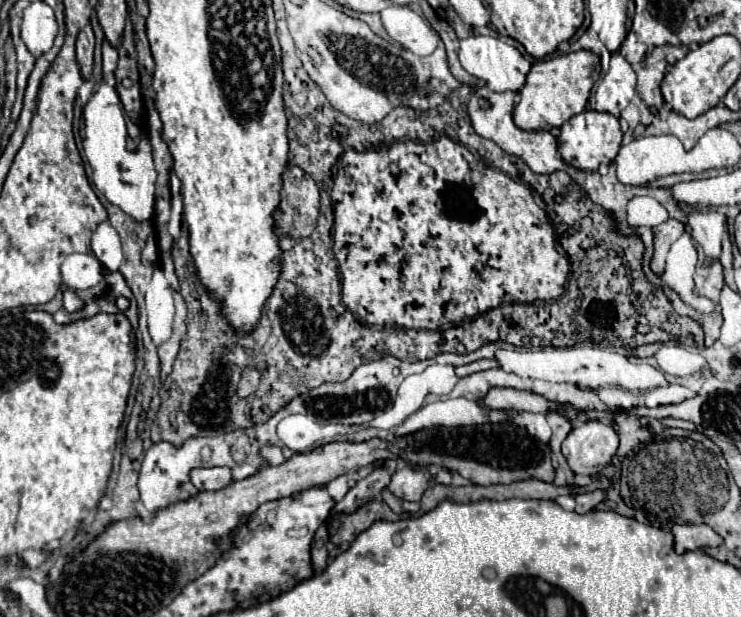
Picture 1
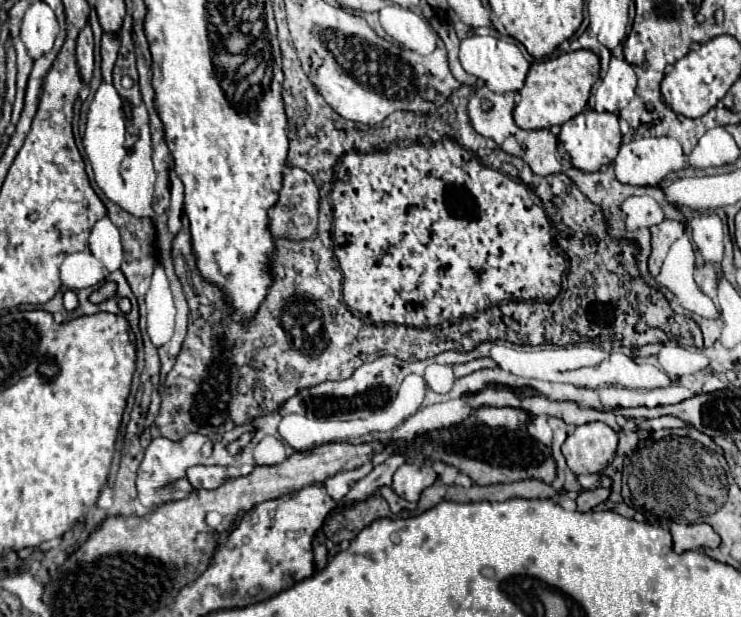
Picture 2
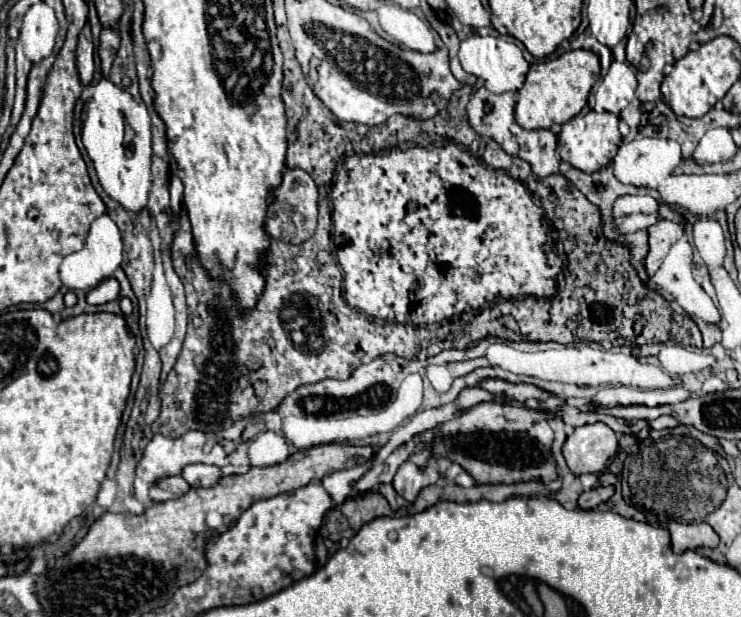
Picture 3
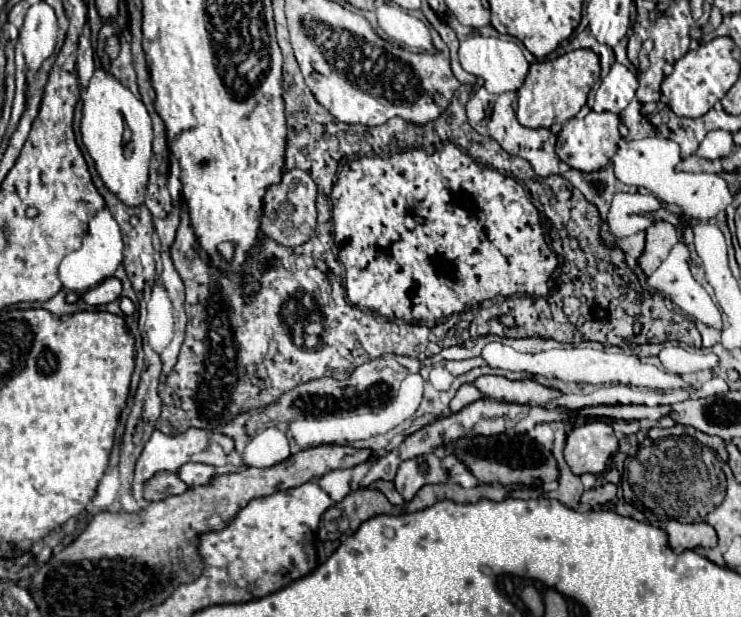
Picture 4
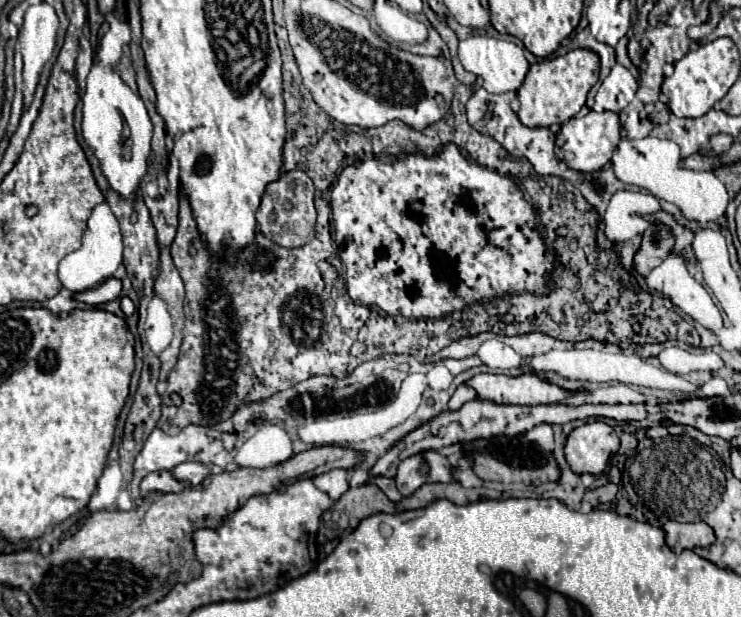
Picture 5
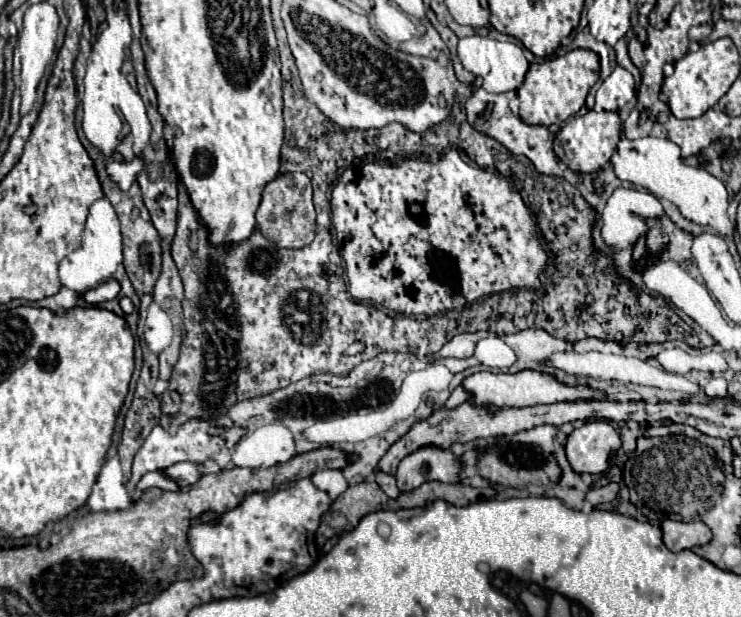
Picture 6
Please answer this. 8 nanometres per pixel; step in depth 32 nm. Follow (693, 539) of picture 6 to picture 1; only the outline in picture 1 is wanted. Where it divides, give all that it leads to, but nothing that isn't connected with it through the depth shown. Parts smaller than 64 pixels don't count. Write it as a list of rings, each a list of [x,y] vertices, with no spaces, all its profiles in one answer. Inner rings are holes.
[[[674,524],[674,548],[678,554],[700,548],[716,548],[722,544],[722,538],[708,524]]]

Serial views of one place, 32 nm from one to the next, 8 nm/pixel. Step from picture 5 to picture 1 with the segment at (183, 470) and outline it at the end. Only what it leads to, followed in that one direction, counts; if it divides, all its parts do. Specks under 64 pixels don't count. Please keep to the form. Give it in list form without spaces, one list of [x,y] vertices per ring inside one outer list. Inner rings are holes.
[[[214,466],[214,468],[194,468],[190,472],[190,482],[198,490],[214,492],[214,490],[224,488],[224,484],[230,484],[232,476],[230,476],[230,468],[224,468],[224,466],[222,468],[220,466]]]

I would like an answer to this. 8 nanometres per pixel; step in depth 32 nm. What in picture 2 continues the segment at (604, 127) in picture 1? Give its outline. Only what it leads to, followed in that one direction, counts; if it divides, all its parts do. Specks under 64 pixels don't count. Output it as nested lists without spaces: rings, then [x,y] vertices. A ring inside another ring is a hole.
[[[588,110],[574,116],[562,126],[562,132],[558,136],[558,152],[574,168],[584,172],[596,172],[600,170],[600,166],[606,166],[616,158],[620,142],[622,142],[622,134],[618,128],[618,116],[610,112],[600,114],[596,110]]]

